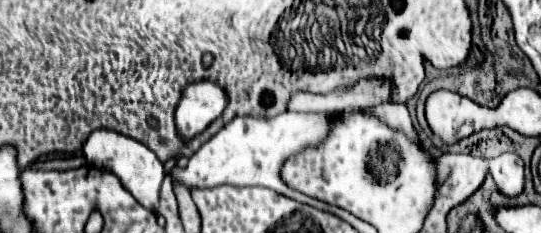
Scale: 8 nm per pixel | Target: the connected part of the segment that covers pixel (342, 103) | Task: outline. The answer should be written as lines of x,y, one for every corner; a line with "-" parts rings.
385,77
359,79
351,87
331,93
295,93
287,103
287,111
325,111
339,113
345,109
365,109
393,103
393,83

